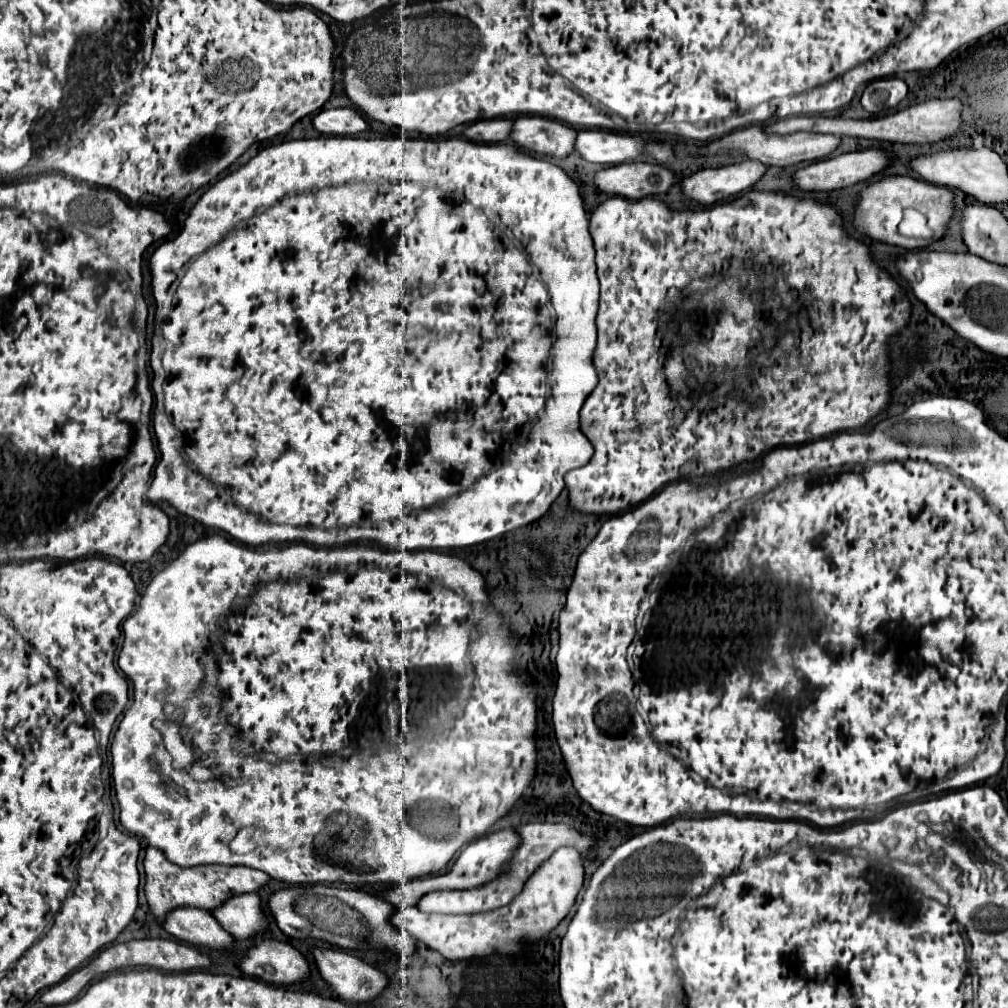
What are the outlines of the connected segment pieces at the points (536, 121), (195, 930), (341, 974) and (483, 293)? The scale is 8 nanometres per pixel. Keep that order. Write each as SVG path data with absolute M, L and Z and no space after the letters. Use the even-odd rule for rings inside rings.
M521 115L513 119L509 141L531 153L565 157L573 151L575 135L577 131L561 121L537 115Z
M177 907L169 911L163 929L189 945L205 945L209 949L225 949L233 941L209 911L197 907Z
M313 947L311 955L321 977L347 1001L371 1001L387 985L387 977L365 961L337 947Z
M321 136L321 137L315 137L315 139L301 139L301 141L285 141L285 143L279 143L279 144L275 144L275 145L271 145L271 146L268 146L268 147L267 147L267 149L263 149L263 151L259 151L259 153L257 153L257 155L255 155L255 157L253 157L253 159L251 159L251 161L249 161L249 163L245 163L245 165L243 165L243 167L239 167L239 169L237 169L237 171L233 171L233 173L229 173L229 175L227 175L227 177L223 177L223 179L219 179L219 181L217 181L217 183L213 183L213 185L211 185L211 187L209 187L209 189L207 189L207 191L205 191L205 193L203 193L203 195L201 195L201 199L199 199L199 201L197 201L197 203L195 203L195 205L193 205L193 209L191 209L191 213L189 213L189 215L187 215L187 219L185 219L185 225L183 225L183 231L181 231L181 233L179 233L179 235L177 235L177 237L175 237L175 239L171 239L171 241L163 241L163 243L161 243L161 245L159 245L159 247L157 247L157 249L155 249L155 251L153 251L153 255L151 255L151 257L149 257L149 271L151 271L151 293L153 293L153 297L154 297L154 300L155 300L155 305L156 305L156 309L157 309L157 305L161 305L161 301L165 301L165 299L167 299L167 295L169 295L169 293L167 293L167 291L169 291L169 287L171 287L171 283L173 283L173 281L175 281L175 275L177 275L177 271L179 271L179 269L181 269L181 267L183 267L183 265L185 265L185 261L189 261L189 259L191 259L191 257L193 257L193 260L192 260L192 261L191 261L191 262L190 262L190 263L189 263L189 265L188 265L188 268L187 268L187 270L186 270L186 271L185 271L185 274L184 274L184 275L183 275L183 277L182 277L182 279L181 279L181 280L180 280L180 284L179 284L179 286L178 286L178 287L177 287L177 289L175 289L175 293L173 293L173 305L171 305L171 311L169 311L169 317L167 317L167 319L165 319L165 321L163 321L163 323L161 323L161 329L163 329L163 337L165 337L165 351L163 351L163 369L165 369L165 383L163 383L163 391L165 391L165 401L155 401L155 405L153 405L153 431L155 431L155 435L157 435L157 441L159 441L159 453L161 453L161 459L159 459L159 463L157 463L157 467L155 467L155 475L153 475L153 481L151 481L151 487L149 487L149 491L147 491L147 499L149 499L149 501L151 501L151 503L159 503L159 501L165 501L165 503L169 503L169 505L173 505L173 507L175 507L175 509L177 509L177 511L179 511L179 513L183 513L183 515L187 515L187 517L191 517L191 519L195 519L195 521L199 521L199 523L201 523L201 525L205 525L205 527L213 527L213 529L221 529L221 531L225 531L225 533L229 533L229 535L231 535L231 537L233 537L233 539L237 539L237 541L239 541L239 543L243 543L243 545L249 545L249 547L261 547L261 545L267 545L267 543L297 543L297 541L303 541L303 543L311 543L311 545L319 545L319 547L335 547L335 545L345 545L345 543L349 543L349 545L351 545L351 543L373 543L373 545L379 545L379 547L387 547L387 549L407 549L407 551L415 551L415 549L453 549L453 547L469 547L469 545L477 545L477 543L485 543L485 541L491 541L491 539L495 539L495 537L501 537L501 535L505 535L505 533L509 533L509 531L513 531L513 529L519 529L519 527L525 527L525 525L529 525L529 523L533 523L533 521L537 521L537 519L541 519L541 517L543 517L543 515L545 515L545 513L547 513L547 511L549 511L549 507L551 507L551 505L553 505L553 501L555 501L555 499L557 499L557 497L559 497L559 493L561 493L561 491L563 491L563 487L565 487L565 481L563 481L563 477L565 477L565 473L567 473L567 471L571 471L571 469L577 469L577 467L583 467L583 465L585 465L585 463L587 463L587 461L589 461L589 459L591 459L591 457L593 457L593 445L591 445L591 441L589 441L589 439L587 439L587 437L585 437L585 435L583 435L583 431L581 431L581 423L579 423L579 411L581 411L581 407L583 407L583 403L585 403L585 399L587 399L587 395L589 395L589 393L591 393L591 391L593 391L593 389L595 389L595 385L597 385L597 381L599 381L599 375L597 375L597 369L595 369L595 365L593 365L593 351L595 351L595 345L597 345L597 333L595 333L595 315L597 315L597 307L599 307L599 281L597 281L597 275L595 275L595 249L594 249L594 245L593 245L593 239L591 239L591 235L589 235L589 221L587 221L587 215L585 215L585 209L583 209L583 199L581 199L581 195L579 195L579 187L577 187L577 185L575 185L575 183L573 183L573 181L571 181L571 179L569 179L569 177L567 177L567 173L565 173L565 171L563 171L563 169L561 169L561 167L557 167L557 165L553 165L553 163L549 163L549 161L541 161L541 159L533 159L533 157L531 157L531 155L525 155L525 153L521 153L521 151L517 151L517 149L515 149L515 147L513 147L513 145L507 145L507 143L497 143L497 145L473 145L473 143L471 143L471 141L465 141L465 138L463 138L463 137L458 137L458 136L453 136L453 137L449 137L449 138L448 138L448 137L441 137L441 138L440 138L440 137L438 137L438 138L436 138L436 139L431 139L431 138L428 138L428 139L422 139L422 138L416 138L416 139L411 139L411 138L406 138L406 137L401 137L401 138L399 138L399 137L395 137L395 138L394 138L394 137L386 137L386 138L385 138L385 137L377 137L377 138L363 138L363 137L349 137L349 136L345 136L345 137L341 137L341 136L331 136L331 137L322 137L322 136ZM509 235L527 235L527 237L521 237L521 243L523 243L523 249L519 249L519 247L517 247L517 245L515 245L515 241L513 241L513 237L509 237ZM551 301L553 301L553 309L555 309L555 313L557 313L557 325L555 325L555 323L553 323L553 317L551 317ZM181 449L185 449L185 457L187 457L187 463L189 463L189 465L191 465L191 467L193 467L193 469L195 469L195 471L199 471L199 473L193 473L193 469L189 469L189 465L185 465L185 457L181 457Z

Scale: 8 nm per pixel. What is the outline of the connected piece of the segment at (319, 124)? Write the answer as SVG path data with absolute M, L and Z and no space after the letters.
M327 109L313 117L313 127L323 135L357 135L367 131L367 121L355 109Z

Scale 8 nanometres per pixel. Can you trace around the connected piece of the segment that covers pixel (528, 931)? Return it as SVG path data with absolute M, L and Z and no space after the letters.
M561 847L533 871L521 893L505 907L473 915L439 915L423 913L417 907L405 907L393 913L391 923L399 929L405 929L427 947L437 949L447 959L485 957L495 951L519 953L519 941L535 941L541 935L553 931L563 921L583 885L583 875L579 851L573 847Z

